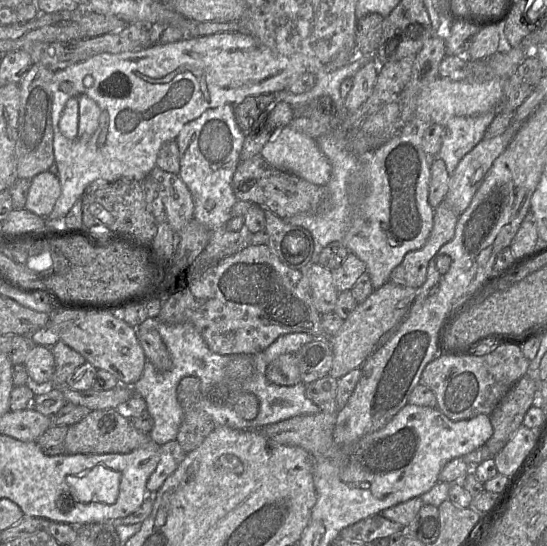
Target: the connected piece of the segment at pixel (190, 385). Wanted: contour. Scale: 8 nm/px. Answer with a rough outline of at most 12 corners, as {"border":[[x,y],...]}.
{"border":[[195,376],[182,378],[183,417],[176,441],[188,453],[215,429]]}

